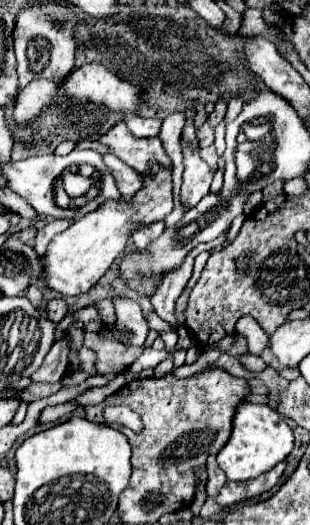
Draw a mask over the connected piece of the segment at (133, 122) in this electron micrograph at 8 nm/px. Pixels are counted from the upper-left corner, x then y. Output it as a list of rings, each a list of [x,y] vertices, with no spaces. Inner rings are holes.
[[[128,108],[124,112],[126,112],[124,114],[124,122],[128,124],[128,128],[132,130],[134,136],[138,136],[138,138],[150,138],[158,135],[162,121],[136,116],[136,112],[132,108]]]

